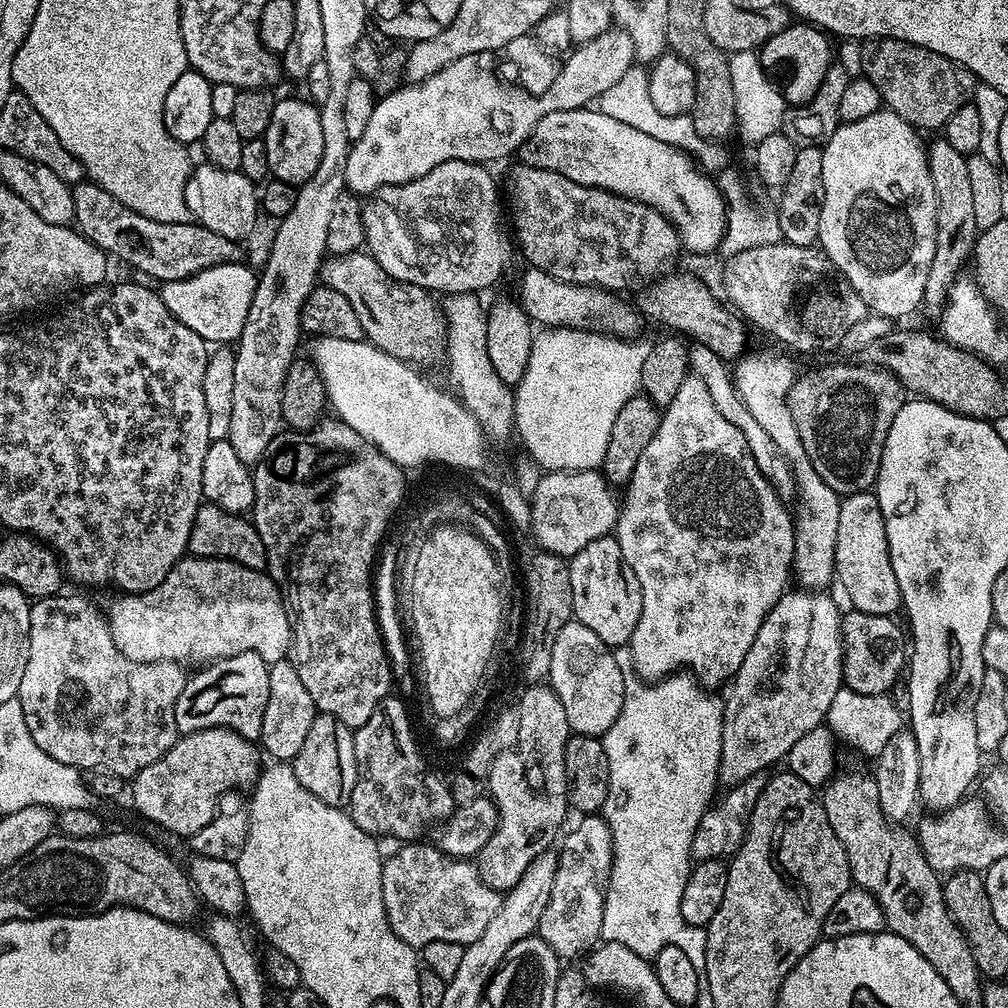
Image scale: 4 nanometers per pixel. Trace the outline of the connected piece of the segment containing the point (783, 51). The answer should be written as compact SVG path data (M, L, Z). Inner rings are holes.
M796 22L770 38L760 49L759 58L764 70L774 79L776 86L791 107L808 104L821 88L822 79L831 68L834 54L829 37L815 25Z

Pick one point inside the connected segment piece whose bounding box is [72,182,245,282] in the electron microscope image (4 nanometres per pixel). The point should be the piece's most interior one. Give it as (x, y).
(167, 251)

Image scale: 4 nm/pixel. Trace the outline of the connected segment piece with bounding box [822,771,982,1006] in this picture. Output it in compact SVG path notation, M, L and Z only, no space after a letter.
M844 772L833 775L822 788L822 799L826 818L830 818L830 826L834 826L834 834L838 834L838 842L842 842L842 850L846 850L848 865L852 871L855 887L864 888L877 899L878 906L885 915L887 931L895 936L906 938L938 970L942 982L950 986L950 990L959 998L961 1005L979 1005L982 1000L982 977L974 962L974 954L970 950L964 932L956 925L955 918L944 901L944 885L941 877L932 869L930 862L920 851L920 841L906 827L897 826L888 820L882 812L878 800L878 786L873 777L860 772Z

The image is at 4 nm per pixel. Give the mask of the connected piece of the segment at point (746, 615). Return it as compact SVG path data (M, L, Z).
M691 374L682 382L674 400L663 409L658 430L654 438L650 438L650 446L642 450L642 458L638 458L638 466L634 466L634 474L626 485L626 491L628 493L622 496L622 507L620 516L616 519L614 535L626 566L634 570L634 578L638 578L638 586L642 590L642 614L638 618L638 626L634 626L634 634L626 645L628 653L632 656L632 672L645 682L655 682L684 669L705 689L716 690L719 684L727 685L742 666L746 654L750 654L750 646L754 646L754 638L758 638L758 630L766 614L770 614L770 610L789 587L796 541L796 526L788 512L789 509L778 498L778 494L774 494L770 482L762 478L762 470L758 470L754 454L750 454L750 446L746 446L746 438L742 438L742 430L738 430L734 422L722 418L718 406L714 406L714 398L710 398L706 381Z

